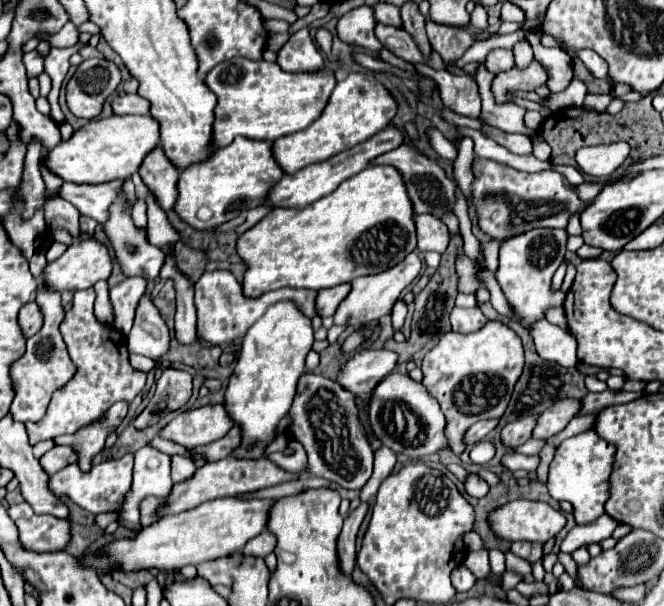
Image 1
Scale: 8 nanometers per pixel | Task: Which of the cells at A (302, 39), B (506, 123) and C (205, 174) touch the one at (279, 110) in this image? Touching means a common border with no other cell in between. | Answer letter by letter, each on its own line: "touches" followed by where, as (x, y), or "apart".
A: touches (298, 71)
B: apart
C: touches (244, 137)

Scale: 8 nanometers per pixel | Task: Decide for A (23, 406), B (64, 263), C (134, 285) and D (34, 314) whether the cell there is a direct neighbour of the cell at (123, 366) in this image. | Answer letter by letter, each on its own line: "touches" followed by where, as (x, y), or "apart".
A: touches (68, 380)
B: touches (83, 289)
C: touches (119, 330)
D: apart

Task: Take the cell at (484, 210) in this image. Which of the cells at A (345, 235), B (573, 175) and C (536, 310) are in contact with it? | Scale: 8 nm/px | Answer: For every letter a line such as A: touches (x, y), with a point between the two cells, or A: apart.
A: apart
B: touches (564, 176)
C: touches (531, 229)

